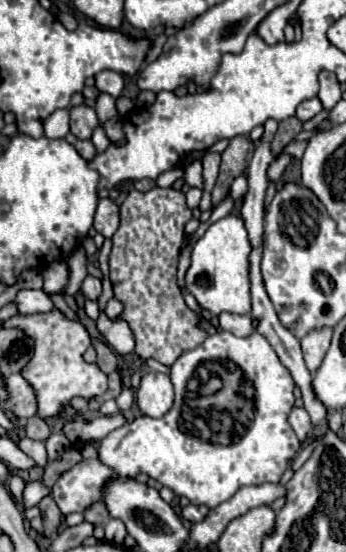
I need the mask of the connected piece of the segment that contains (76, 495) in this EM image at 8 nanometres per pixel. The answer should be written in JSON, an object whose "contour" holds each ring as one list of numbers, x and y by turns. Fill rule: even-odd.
{"contour":[[91,442,91,444,83,446,83,448,81,448,83,460,81,460,79,464,75,464,71,470,67,470,67,472,55,482,55,486,51,488,51,496,55,498,57,506,61,508,61,526,59,526,57,532,61,532,61,528,65,528,65,518,67,518,69,514,73,514,73,512,85,512,91,504,99,502,99,500,101,500,101,486,103,486,103,482,105,482,109,476,115,476,115,472,113,472,109,466,105,466,105,464,101,464,101,462,97,460,95,448,97,448,97,442]]}

